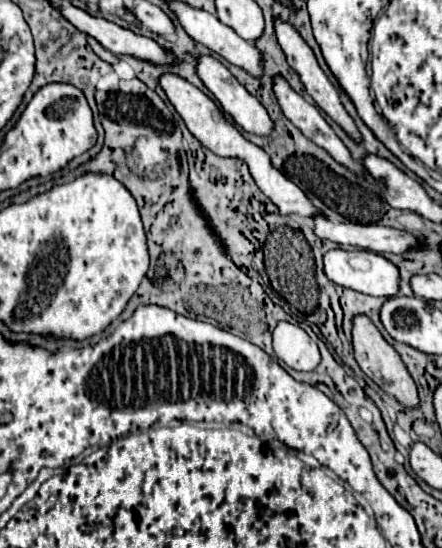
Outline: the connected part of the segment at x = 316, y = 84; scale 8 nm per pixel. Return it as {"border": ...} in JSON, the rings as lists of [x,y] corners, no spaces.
{"border":[[[273,17],[273,27],[275,27],[277,43],[281,45],[281,49],[283,49],[285,57],[287,57],[289,67],[299,75],[299,79],[301,79],[301,83],[303,83],[305,91],[313,97],[313,101],[319,105],[319,109],[321,109],[321,111],[325,111],[333,121],[337,121],[337,123],[339,123],[339,125],[349,133],[349,137],[351,137],[351,139],[361,141],[361,135],[359,135],[359,131],[357,131],[357,127],[355,127],[353,119],[351,119],[351,117],[347,115],[347,111],[343,109],[343,105],[341,105],[341,101],[339,101],[339,95],[337,95],[335,87],[331,85],[331,81],[327,79],[327,75],[325,75],[325,73],[323,73],[323,69],[319,67],[319,63],[317,63],[317,59],[315,59],[315,55],[313,55],[311,47],[303,41],[303,37],[297,33],[297,29],[295,29],[291,23],[281,21],[281,17]]]}

